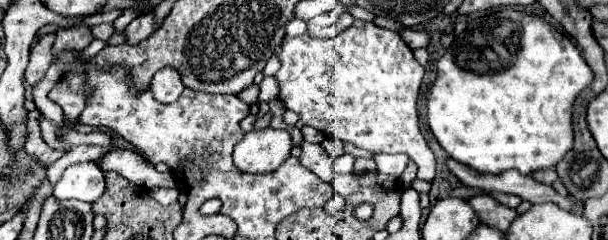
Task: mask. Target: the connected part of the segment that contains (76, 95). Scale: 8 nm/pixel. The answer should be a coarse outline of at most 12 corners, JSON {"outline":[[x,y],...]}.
{"outline":[[81,73],[61,77],[49,99],[61,105],[65,121],[77,121],[85,107]]}

